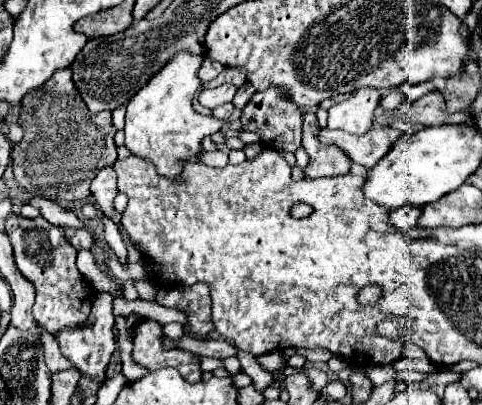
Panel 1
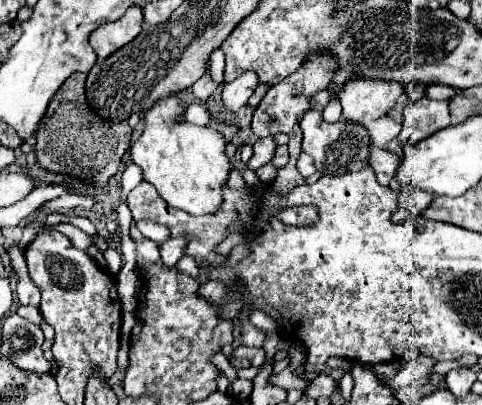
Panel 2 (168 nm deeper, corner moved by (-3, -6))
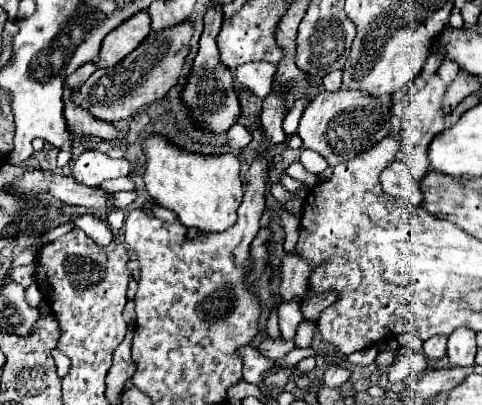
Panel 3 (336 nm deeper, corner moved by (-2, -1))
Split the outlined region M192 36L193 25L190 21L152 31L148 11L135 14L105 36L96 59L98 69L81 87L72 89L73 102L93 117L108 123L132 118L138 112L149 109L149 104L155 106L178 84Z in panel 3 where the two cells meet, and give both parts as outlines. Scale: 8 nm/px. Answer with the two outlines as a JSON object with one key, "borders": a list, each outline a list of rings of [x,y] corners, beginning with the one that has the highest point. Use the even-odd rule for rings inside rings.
{"borders":[[[[141,11],[129,18],[129,21],[122,22],[121,26],[109,32],[103,39],[96,66],[113,69],[127,55],[132,54],[151,32],[151,17],[148,11]]],[[[190,21],[169,29],[152,31],[132,54],[127,55],[113,69],[98,68],[86,83],[72,89],[73,102],[93,117],[108,123],[132,118],[138,112],[149,109],[149,104],[155,106],[178,84],[192,36],[193,25]]]]}

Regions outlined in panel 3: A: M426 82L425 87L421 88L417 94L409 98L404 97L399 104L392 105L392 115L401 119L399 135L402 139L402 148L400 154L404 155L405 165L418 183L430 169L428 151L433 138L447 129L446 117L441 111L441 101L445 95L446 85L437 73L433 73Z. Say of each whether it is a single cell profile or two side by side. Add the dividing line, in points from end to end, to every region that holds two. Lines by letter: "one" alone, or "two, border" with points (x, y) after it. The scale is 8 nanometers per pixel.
A: one

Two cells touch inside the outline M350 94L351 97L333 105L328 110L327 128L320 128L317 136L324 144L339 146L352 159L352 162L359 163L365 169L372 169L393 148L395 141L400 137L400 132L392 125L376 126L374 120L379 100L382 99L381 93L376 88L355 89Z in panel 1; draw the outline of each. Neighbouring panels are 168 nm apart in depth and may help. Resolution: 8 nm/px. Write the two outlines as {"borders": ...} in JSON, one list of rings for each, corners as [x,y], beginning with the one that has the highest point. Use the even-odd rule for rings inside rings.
{"borders":[[[[360,88],[350,94],[351,97],[328,110],[327,128],[364,134],[376,126],[374,120],[382,99],[381,93],[376,88]]],[[[377,125],[359,135],[344,130],[320,128],[317,136],[324,144],[339,146],[352,162],[359,163],[365,169],[372,169],[393,148],[395,141],[400,137],[400,132],[392,125]]]]}

